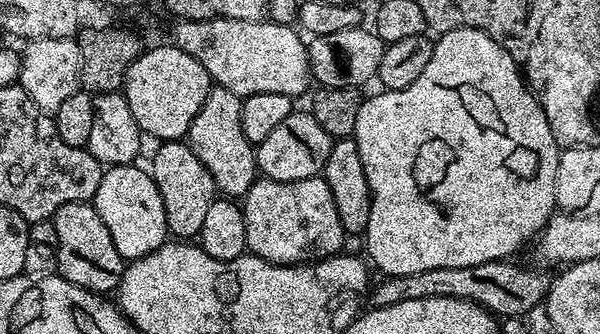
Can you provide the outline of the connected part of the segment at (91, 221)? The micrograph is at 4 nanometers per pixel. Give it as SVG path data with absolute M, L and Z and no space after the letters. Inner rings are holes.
M89 201L65 203L55 212L53 224L58 276L90 293L107 295L110 294L110 289L111 292L118 290L123 278L125 258L117 251L117 246L113 244L101 215L97 215L94 204Z

